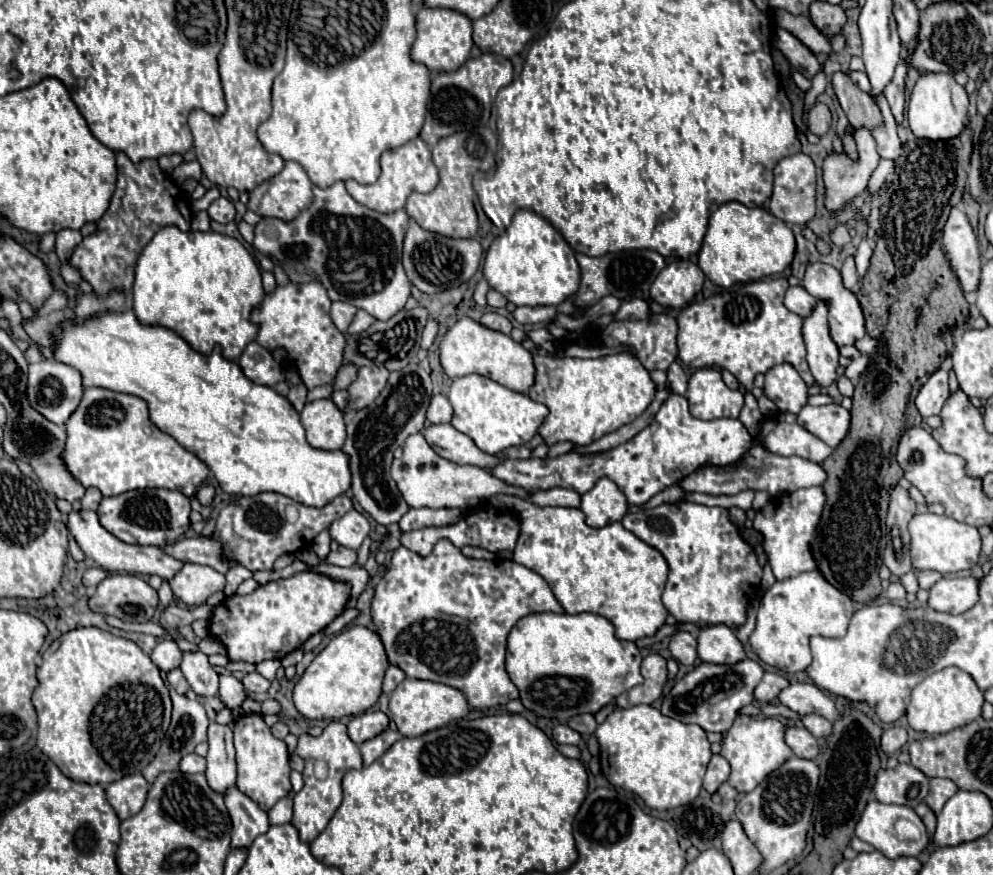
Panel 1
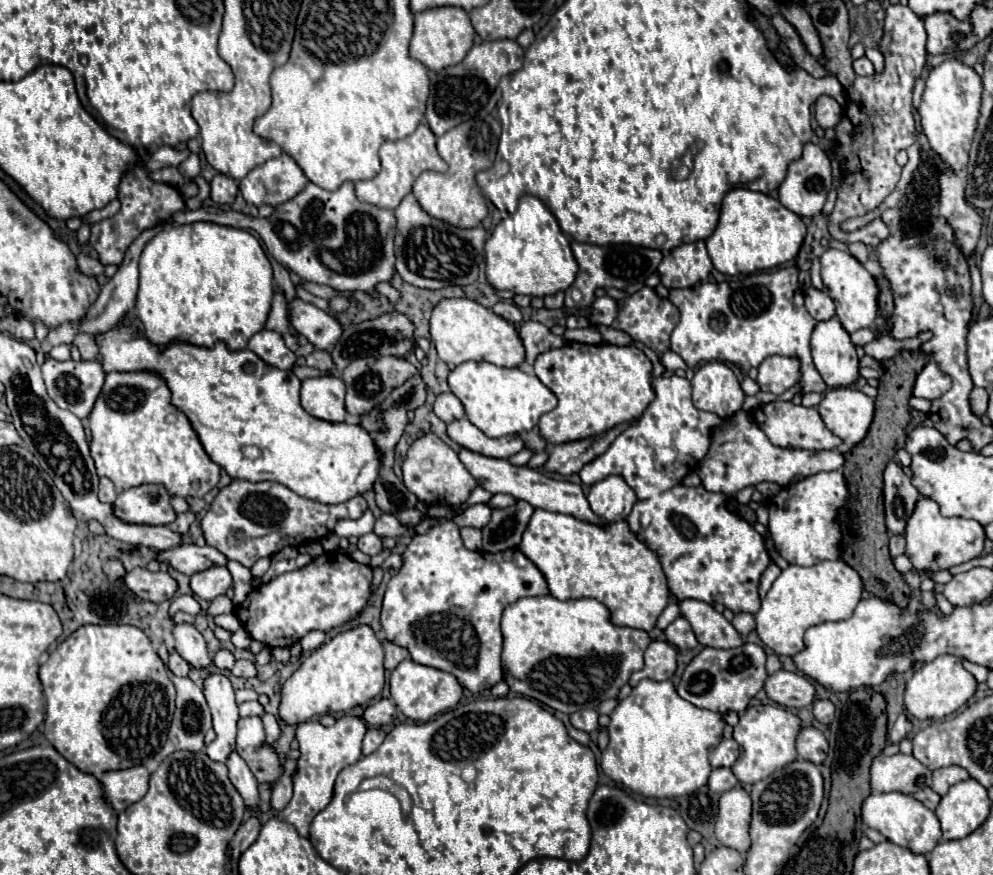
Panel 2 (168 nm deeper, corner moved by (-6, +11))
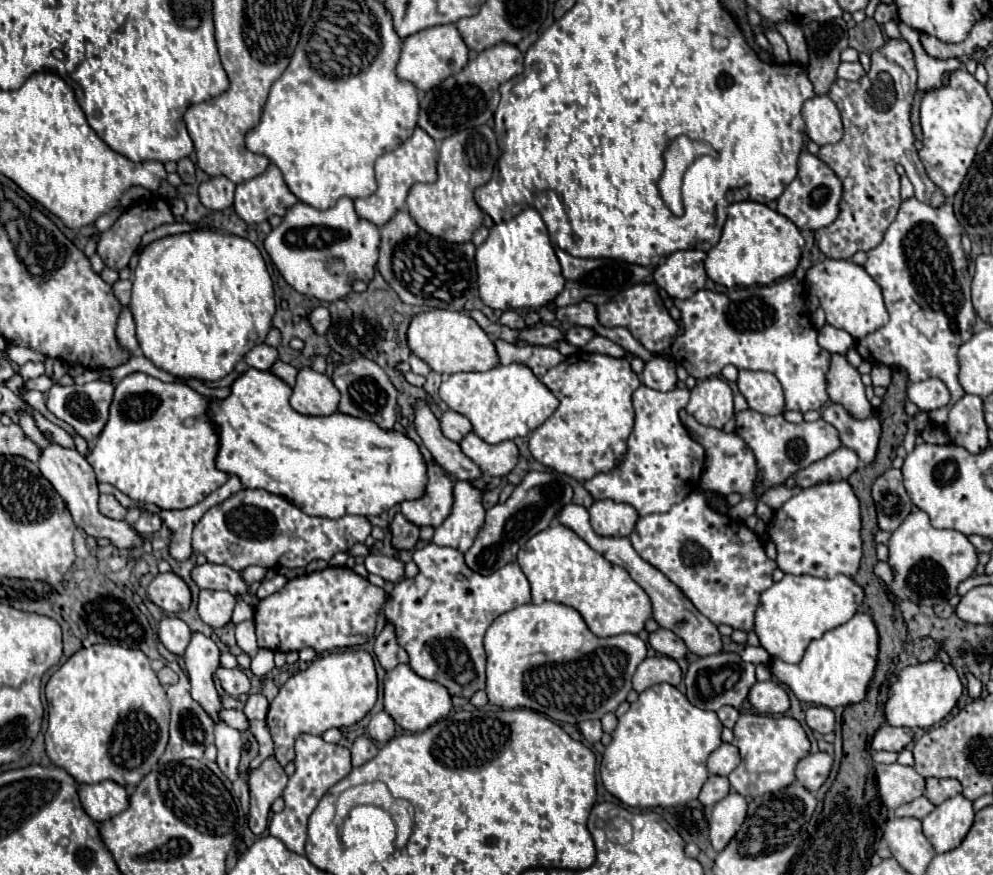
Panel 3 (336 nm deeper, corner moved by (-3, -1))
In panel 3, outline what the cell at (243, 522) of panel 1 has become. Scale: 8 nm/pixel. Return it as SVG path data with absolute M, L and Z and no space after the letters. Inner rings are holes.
M239 490L231 494L225 502L209 508L203 518L195 524L193 530L193 550L205 554L205 558L213 564L225 564L237 572L247 566L259 564L265 568L303 568L311 560L329 560L335 552L345 552L357 542L365 542L371 534L371 522L365 516L341 516L337 520L307 516L295 504L287 502L283 496L275 496L267 490Z

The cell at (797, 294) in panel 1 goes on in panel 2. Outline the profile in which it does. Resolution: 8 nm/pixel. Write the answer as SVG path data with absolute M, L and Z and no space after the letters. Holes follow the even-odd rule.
M814 286L806 290L806 308L810 312L810 316L818 322L824 322L824 320L830 320L830 318L836 318L836 310L834 310L834 302L828 294L816 290Z

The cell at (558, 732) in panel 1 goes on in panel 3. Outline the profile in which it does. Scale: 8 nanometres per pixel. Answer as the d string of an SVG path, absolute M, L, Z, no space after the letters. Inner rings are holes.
M585 720L579 724L579 730L583 734L583 738L591 744L599 742L601 736L603 736L603 730L601 730L601 722L599 720Z

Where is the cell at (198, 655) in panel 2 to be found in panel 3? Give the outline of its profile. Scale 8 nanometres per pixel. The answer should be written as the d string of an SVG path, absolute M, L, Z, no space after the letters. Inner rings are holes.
M163 618L159 624L159 640L175 656L185 654L185 648L189 644L189 636L191 636L189 626L179 618Z

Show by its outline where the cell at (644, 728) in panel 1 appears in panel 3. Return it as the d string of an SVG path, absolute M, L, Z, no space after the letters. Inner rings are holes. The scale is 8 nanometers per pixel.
M655 684L639 694L637 702L619 718L613 740L601 758L601 780L609 794L625 806L671 808L695 800L707 780L705 762L721 746L721 730L715 712L693 706L671 684Z

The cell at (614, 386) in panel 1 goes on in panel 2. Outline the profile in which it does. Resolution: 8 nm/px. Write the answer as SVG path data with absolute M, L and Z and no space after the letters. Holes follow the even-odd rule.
M566 342L558 350L548 350L538 356L534 364L534 372L542 384L546 384L558 398L558 406L544 414L538 422L540 436L548 444L564 444L574 440L584 440L596 434L602 434L622 422L630 422L642 416L644 408L652 402L652 362L650 358L638 350L636 346L614 346L614 344L580 344L580 342Z

